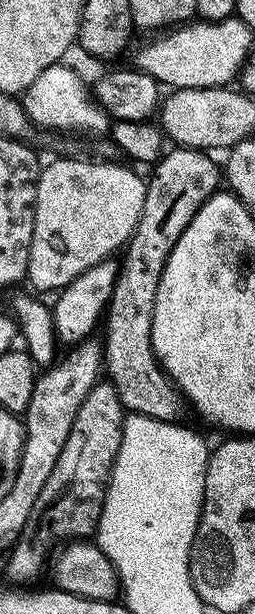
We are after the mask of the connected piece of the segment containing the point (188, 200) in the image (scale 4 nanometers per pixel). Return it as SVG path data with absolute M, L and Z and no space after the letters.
M174 146L171 149L153 165L146 180L140 222L136 222L134 233L124 245L126 257L121 257L118 281L104 313L104 372L110 375L107 376L109 383L114 385L127 413L178 422L188 412L188 401L158 363L152 346L152 314L164 266L180 234L196 218L206 199L219 191L220 166L201 148Z

